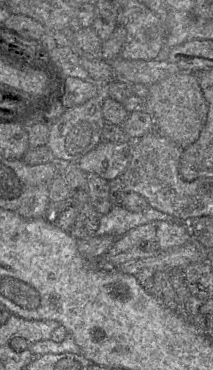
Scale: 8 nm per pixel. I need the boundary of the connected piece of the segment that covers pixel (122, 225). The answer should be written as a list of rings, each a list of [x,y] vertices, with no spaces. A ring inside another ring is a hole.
[[[113,205],[112,209],[100,218],[97,236],[113,235],[121,237],[133,228],[153,221],[173,221],[172,216],[148,207],[142,212],[131,212],[121,205]]]

